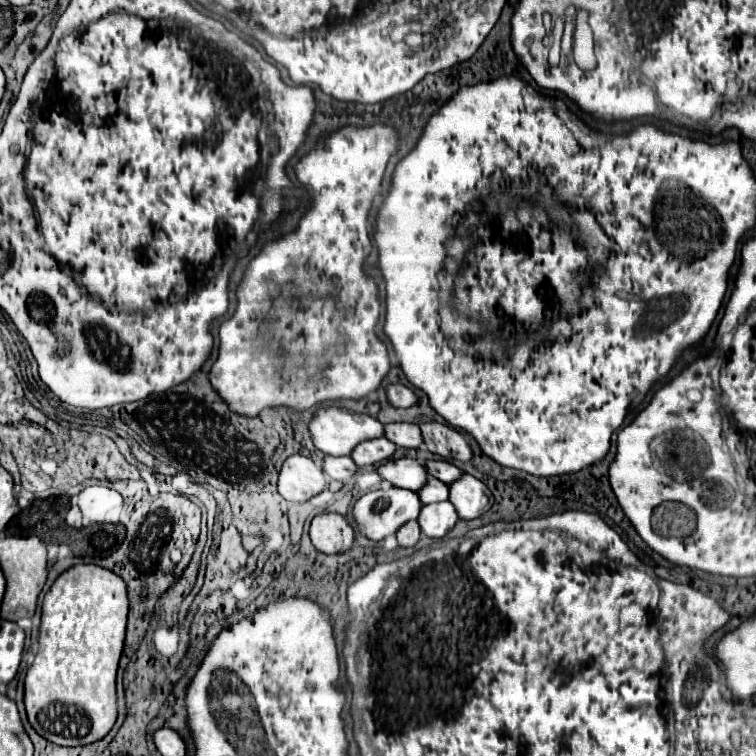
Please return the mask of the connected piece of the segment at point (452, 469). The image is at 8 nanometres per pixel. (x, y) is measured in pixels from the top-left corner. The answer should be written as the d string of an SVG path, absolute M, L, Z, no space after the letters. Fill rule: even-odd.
M444 460L430 462L426 468L428 468L430 476L434 476L434 478L442 480L444 484L452 484L452 482L456 482L456 478L460 478L460 476L464 474L458 466L450 464L450 462L444 462Z

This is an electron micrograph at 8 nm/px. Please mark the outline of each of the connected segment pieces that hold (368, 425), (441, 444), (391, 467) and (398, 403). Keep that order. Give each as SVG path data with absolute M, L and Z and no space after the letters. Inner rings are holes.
M322 408L310 422L310 434L318 450L332 456L350 454L360 442L384 436L384 424L368 414L344 408Z
M426 422L420 428L422 428L424 444L428 446L430 452L440 454L446 460L468 462L472 458L472 448L466 436L456 428L440 422Z
M400 458L400 460L388 460L378 468L380 476L388 480L390 484L406 490L418 492L428 478L428 472L424 470L424 464L420 464L414 458Z
M402 384L388 386L386 388L386 394L388 394L390 404L396 406L396 408L410 408L410 406L416 406L418 404L418 396L412 392L412 388L402 386Z

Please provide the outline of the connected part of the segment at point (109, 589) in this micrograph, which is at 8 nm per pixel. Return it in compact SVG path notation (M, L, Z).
M78 564L60 574L42 604L40 650L26 674L26 714L32 728L58 746L102 740L118 718L116 670L128 618L126 582L108 568Z

